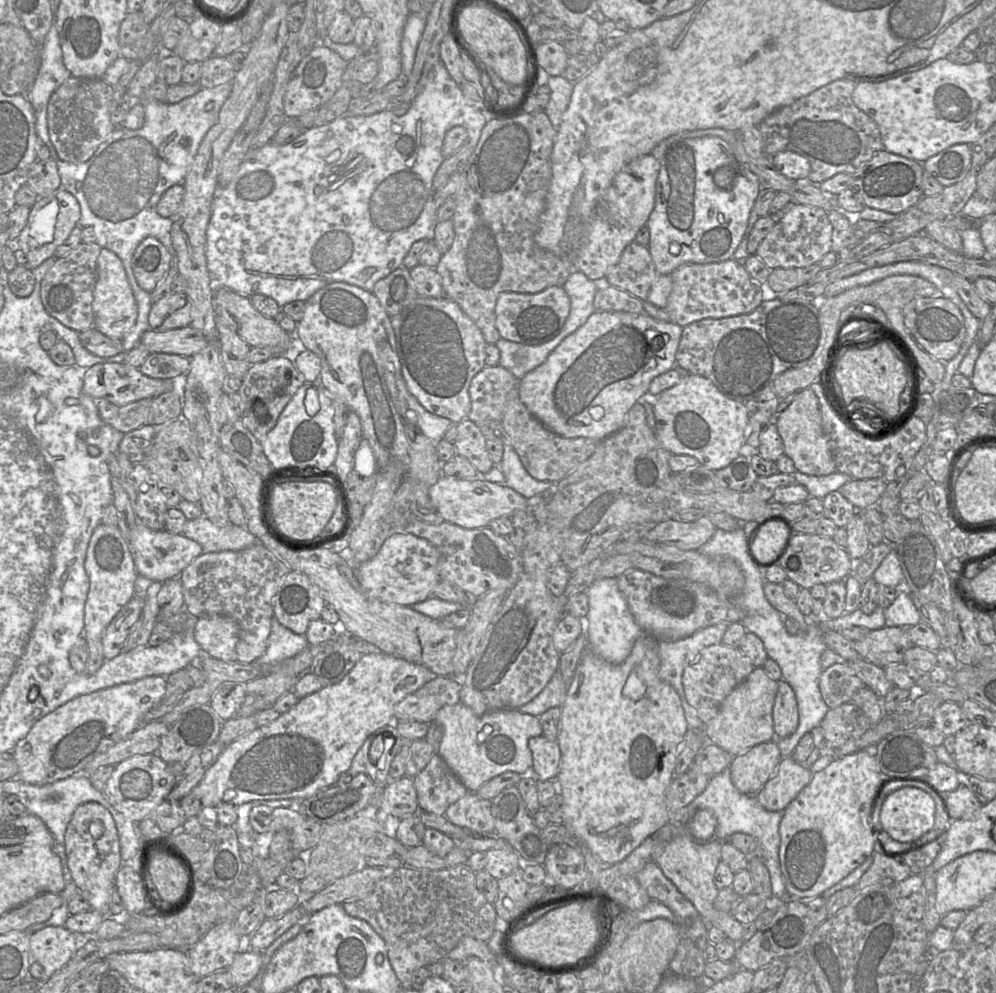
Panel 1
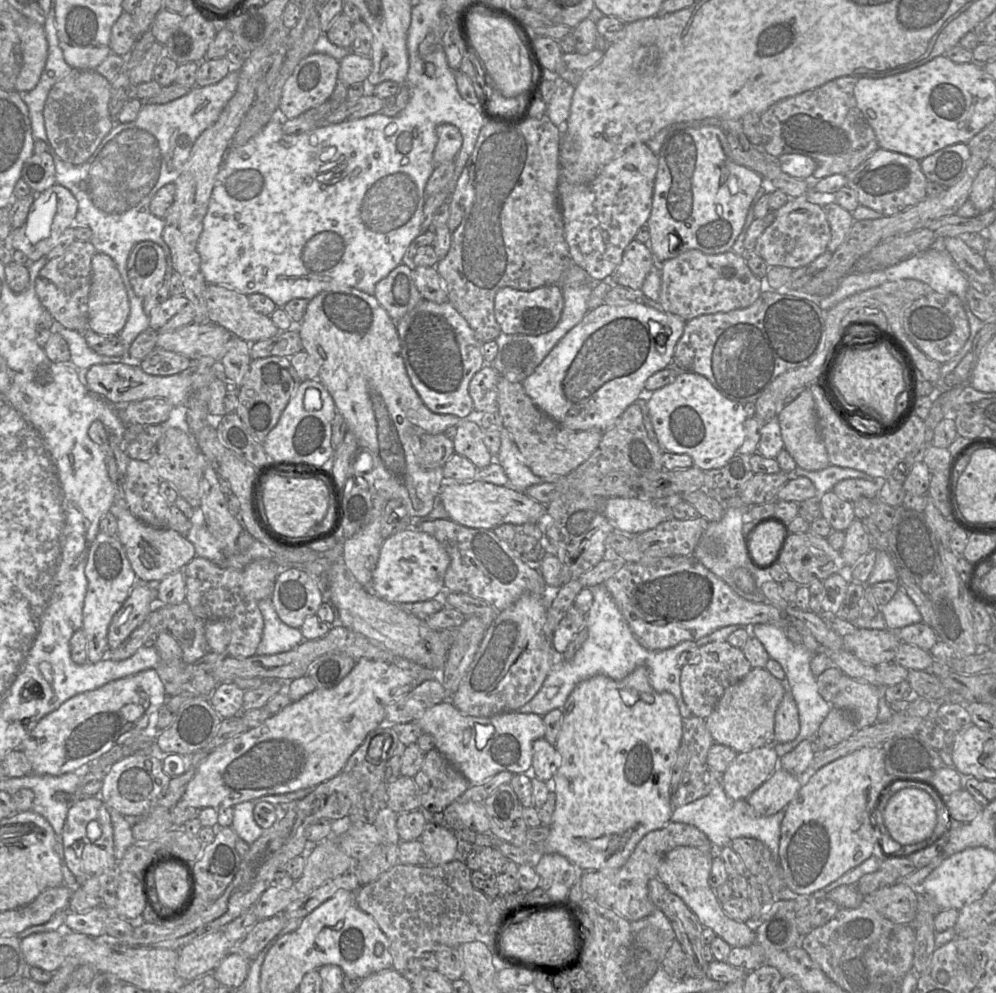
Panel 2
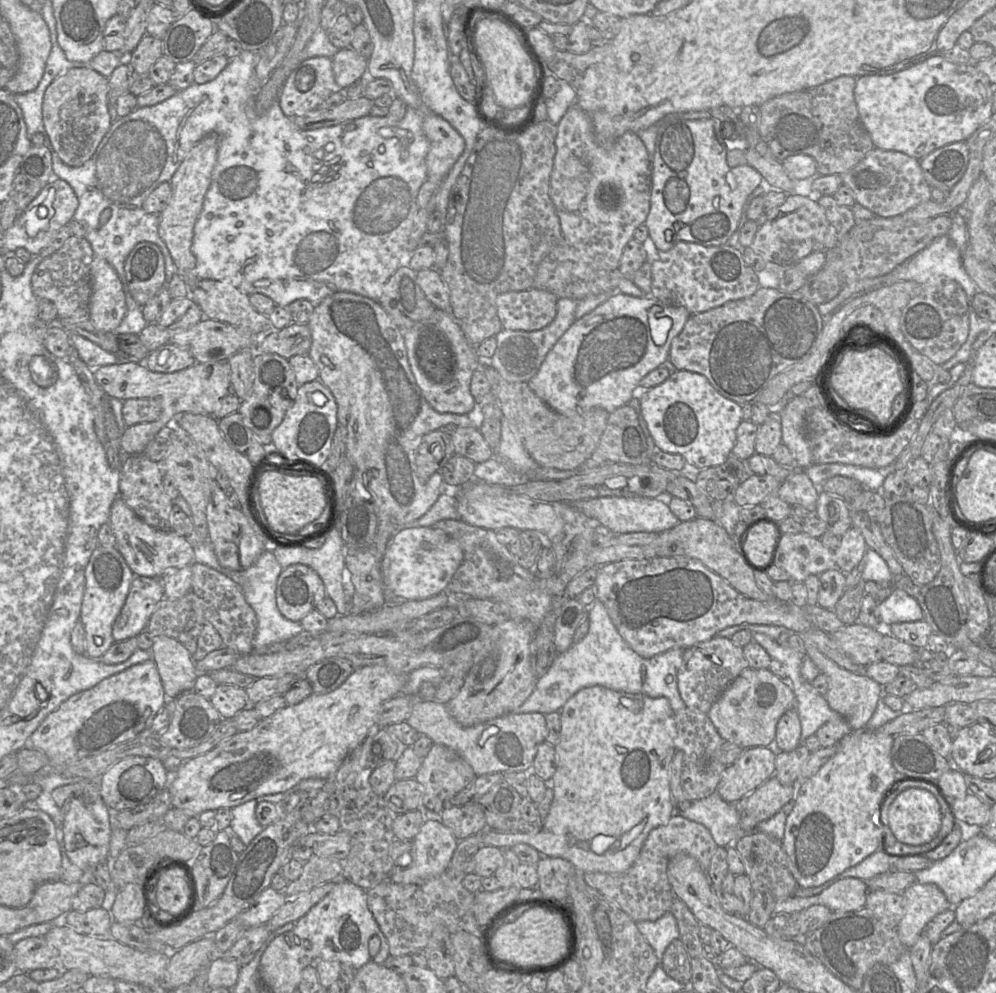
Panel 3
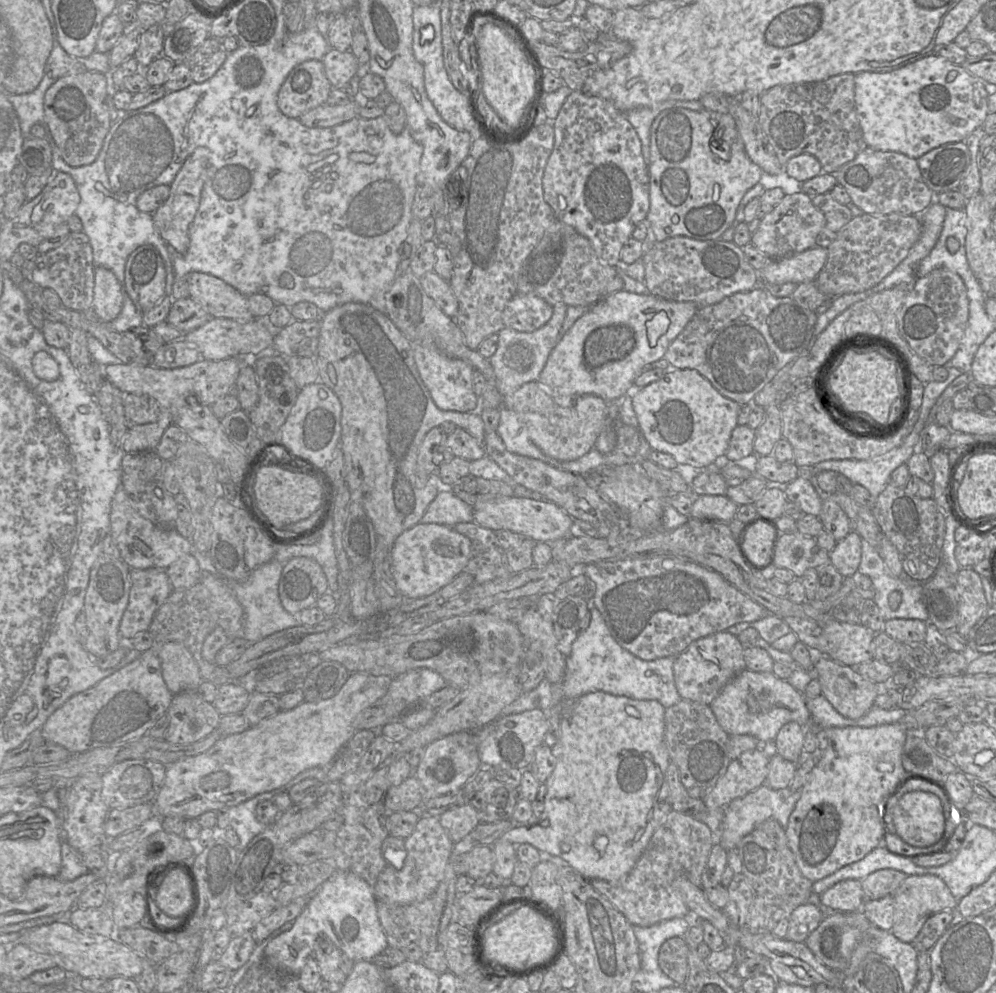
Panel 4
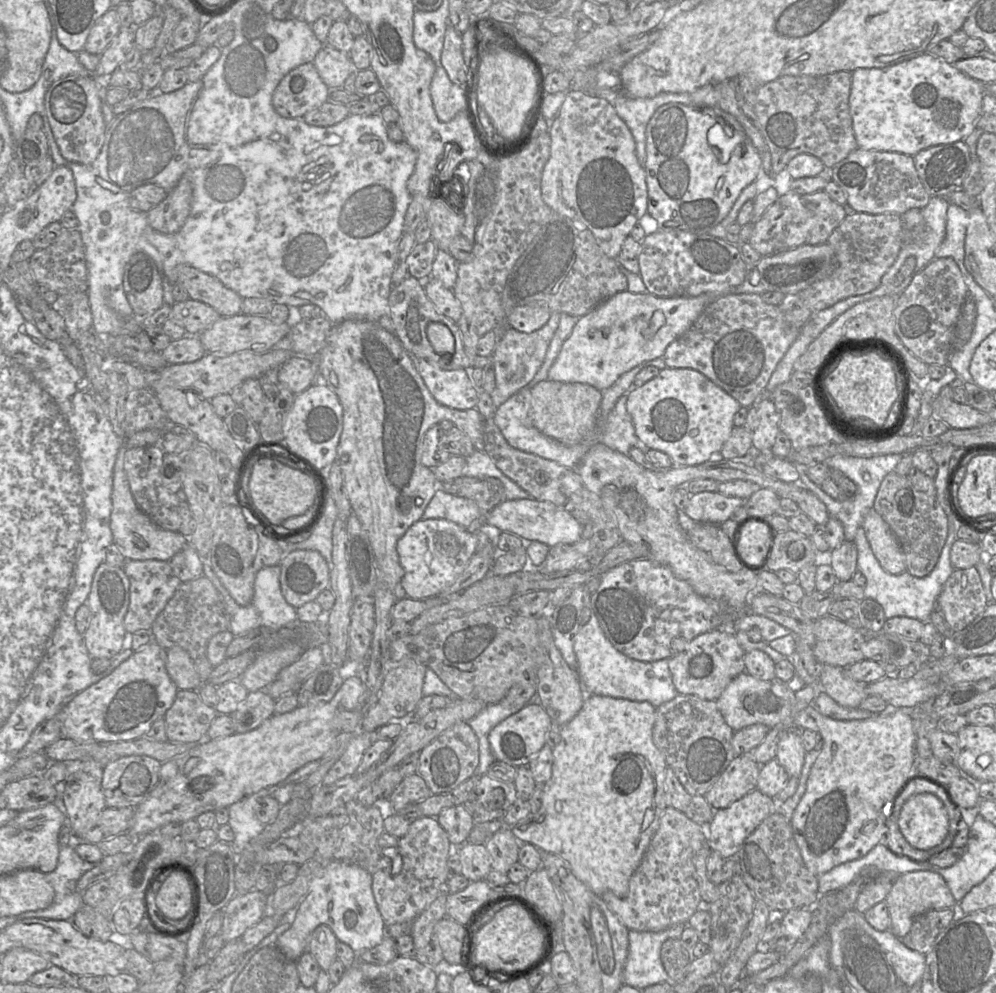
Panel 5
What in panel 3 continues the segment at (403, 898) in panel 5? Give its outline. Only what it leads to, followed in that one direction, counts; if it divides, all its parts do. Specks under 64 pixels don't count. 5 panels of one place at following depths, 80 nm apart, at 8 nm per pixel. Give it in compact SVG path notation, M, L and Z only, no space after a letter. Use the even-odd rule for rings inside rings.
M426 814L418 834L412 839L410 865L401 867L394 864L389 873L389 879L398 884L416 884L446 872L458 842L452 831L438 817Z

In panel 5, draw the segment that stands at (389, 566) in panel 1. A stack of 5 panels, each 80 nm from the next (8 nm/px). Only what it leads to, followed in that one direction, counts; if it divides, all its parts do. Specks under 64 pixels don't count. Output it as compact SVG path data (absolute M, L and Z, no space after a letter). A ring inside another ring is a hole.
M420 519L398 540L396 549L404 570L401 592L411 599L438 596L463 573L478 551L477 535L446 519Z

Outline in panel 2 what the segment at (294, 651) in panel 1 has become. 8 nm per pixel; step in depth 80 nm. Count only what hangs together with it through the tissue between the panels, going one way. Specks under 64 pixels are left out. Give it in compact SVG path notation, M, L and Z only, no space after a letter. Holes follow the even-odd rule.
M271 597L262 599L258 606L263 616L264 629L256 654L274 655L287 652L304 641L300 628L290 627L280 619Z

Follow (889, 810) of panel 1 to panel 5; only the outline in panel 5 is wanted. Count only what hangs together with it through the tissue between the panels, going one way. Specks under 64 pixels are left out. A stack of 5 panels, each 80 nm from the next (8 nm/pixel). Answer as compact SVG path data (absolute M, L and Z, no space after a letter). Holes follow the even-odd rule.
M932 793L911 796L902 806L899 828L908 843L917 849L928 850L946 838L949 829L947 810Z

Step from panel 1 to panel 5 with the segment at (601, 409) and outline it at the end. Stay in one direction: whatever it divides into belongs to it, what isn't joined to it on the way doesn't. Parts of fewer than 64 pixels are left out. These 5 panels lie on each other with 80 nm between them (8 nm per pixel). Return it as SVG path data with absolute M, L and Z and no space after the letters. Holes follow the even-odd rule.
M648 291L618 292L578 318L550 367L547 379L585 383L604 391L623 373L642 362L662 357L666 348L719 296L703 293L695 297L662 297Z

